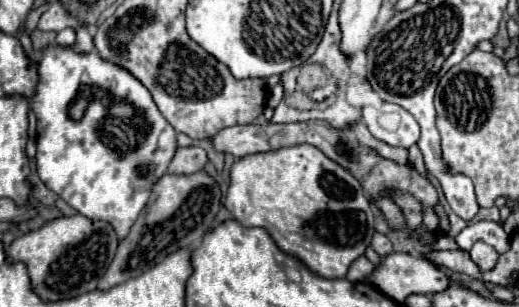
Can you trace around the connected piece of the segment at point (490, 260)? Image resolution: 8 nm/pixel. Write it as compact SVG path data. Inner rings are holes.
M477 242L477 244L469 250L469 254L471 254L471 258L473 258L483 270L491 270L491 268L495 266L497 258L499 258L497 250L495 250L493 246L485 244L485 242Z

